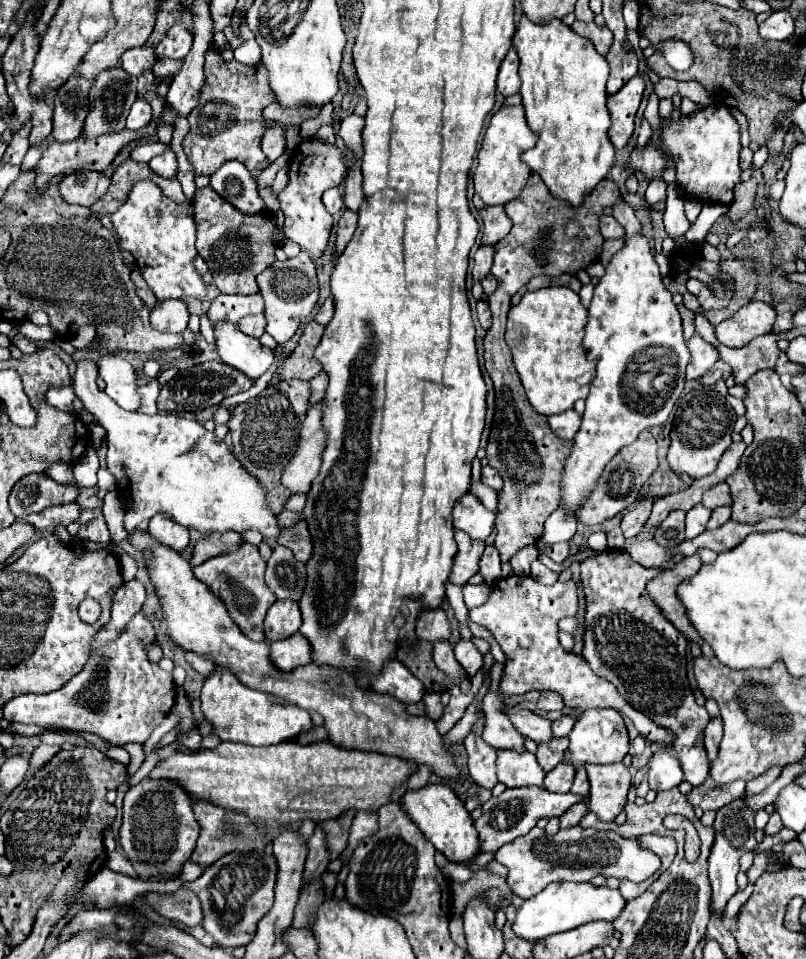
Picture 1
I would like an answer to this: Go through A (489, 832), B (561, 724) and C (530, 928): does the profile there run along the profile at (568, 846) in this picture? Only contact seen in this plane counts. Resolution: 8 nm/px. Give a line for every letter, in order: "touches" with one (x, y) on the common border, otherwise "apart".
A: touches (515, 838)
B: apart
C: touches (557, 881)

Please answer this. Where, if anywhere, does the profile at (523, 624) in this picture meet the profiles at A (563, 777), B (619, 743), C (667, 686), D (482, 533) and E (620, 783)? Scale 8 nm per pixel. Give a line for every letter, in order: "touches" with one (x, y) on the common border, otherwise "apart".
A: apart
B: touches (608, 707)
C: touches (627, 700)
D: apart
E: apart

